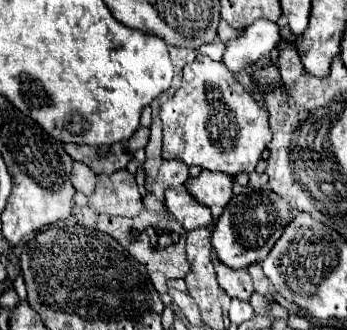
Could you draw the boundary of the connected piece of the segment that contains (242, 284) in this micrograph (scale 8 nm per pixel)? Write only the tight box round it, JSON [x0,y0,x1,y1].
[213,257,253,299]

